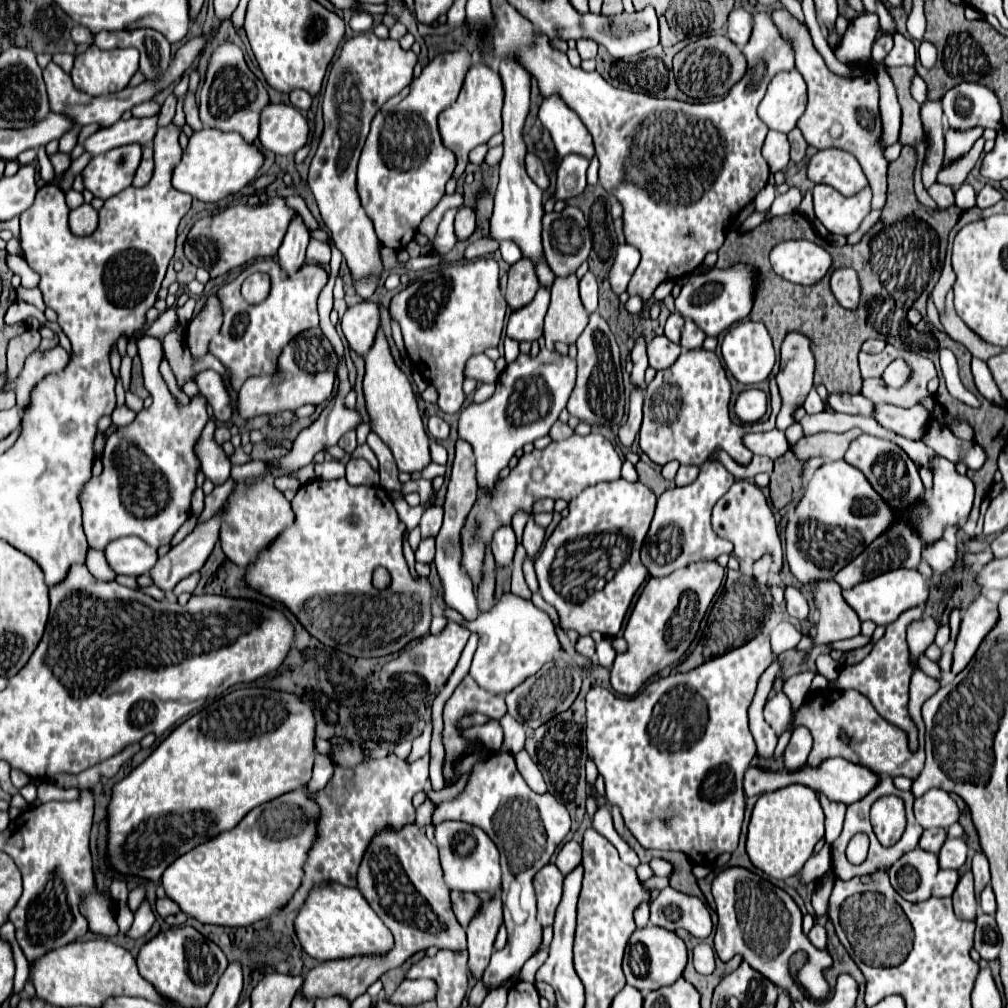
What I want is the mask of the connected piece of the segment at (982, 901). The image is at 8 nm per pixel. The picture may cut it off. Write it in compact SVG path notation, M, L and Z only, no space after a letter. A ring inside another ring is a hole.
M991 885L983 889L983 895L979 897L979 907L983 909L983 913L995 915L995 893L991 891Z

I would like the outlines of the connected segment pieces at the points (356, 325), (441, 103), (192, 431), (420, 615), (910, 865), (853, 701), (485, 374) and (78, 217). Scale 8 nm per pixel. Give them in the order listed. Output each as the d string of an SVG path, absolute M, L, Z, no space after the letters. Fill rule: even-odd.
M361 301L349 307L341 319L341 329L347 337L347 343L359 355L365 355L373 347L379 325L381 313L375 301Z
M451 51L437 55L427 67L423 67L421 75L415 77L411 85L403 89L403 93L389 99L371 121L371 131L359 157L357 191L367 217L375 225L375 233L379 241L391 249L399 251L407 247L407 243L415 237L417 225L421 223L423 215L427 215L427 211L431 211L431 207L439 203L439 199L445 193L445 183L453 175L455 155L441 141L437 129L437 115L457 99L469 65L471 65L471 55L467 55L467 51Z
M145 335L137 341L137 347L145 375L145 389L151 393L153 403L149 409L139 411L133 423L119 427L107 437L101 459L103 473L91 477L79 493L87 543L99 551L103 551L111 539L127 535L141 537L153 549L169 545L175 531L191 513L191 493L199 469L193 445L207 423L205 401L203 397L195 397L189 405L175 403L159 375L159 363L163 359L161 341Z
M313 479L299 487L291 501L291 509L295 513L295 523L275 537L275 541L247 567L243 579L249 589L285 605L323 645L353 657L385 657L401 651L411 639L429 633L433 589L427 579L415 581L409 573L401 551L405 523L397 517L393 501L383 487L353 487L345 479ZM379 565L389 569L393 579L391 587L383 591L371 585L371 575Z
M917 847L891 865L889 879L903 899L919 903L931 897L931 887L937 871L937 855Z
M827 689L811 695L795 715L795 725L801 725L801 723L813 733L813 749L809 753L807 765L819 765L827 757L843 757L851 763L865 765L877 775L891 775L891 777L903 775L909 779L915 779L923 769L923 763L925 763L923 741L919 743L919 749L913 753L909 749L907 733L897 725L891 725L889 721L885 721L869 703L869 699L855 689L849 689L849 691ZM819 701L829 701L829 703L823 709L819 709ZM841 729L851 739L847 745L839 743Z
M483 353L473 355L473 357L467 359L463 375L465 377L473 377L473 379L477 379L481 383L495 383L497 381L495 363L487 355L483 355Z
M83 203L69 213L69 227L73 235L91 235L97 229L97 211L89 203Z

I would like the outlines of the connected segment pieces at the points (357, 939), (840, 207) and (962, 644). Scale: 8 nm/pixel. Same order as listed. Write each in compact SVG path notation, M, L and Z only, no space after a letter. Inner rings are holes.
M333 881L311 887L305 903L301 905L293 921L293 927L303 951L319 961L353 957L353 955L387 953L393 947L391 931L375 915L375 911L363 899L359 889L343 887Z
M829 185L813 187L815 215L833 235L849 235L853 233L863 217L869 213L871 205L871 189L865 187L853 197L841 195L837 189Z
M977 597L965 611L961 619L961 627L955 639L955 651L953 651L953 675L961 673L967 663L973 659L975 651L979 649L981 641L987 637L991 627L995 627L999 621L997 603L989 601L987 597Z

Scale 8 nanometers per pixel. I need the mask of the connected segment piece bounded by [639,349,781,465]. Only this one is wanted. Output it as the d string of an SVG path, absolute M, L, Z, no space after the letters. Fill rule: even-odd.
M693 349L683 351L679 359L667 367L657 371L655 379L649 383L645 391L645 403L643 403L643 425L639 433L639 445L643 453L649 455L651 461L657 465L665 465L669 461L679 461L681 465L701 465L715 449L723 449L731 455L733 461L739 465L747 465L753 459L753 453L743 445L743 437L747 433L759 433L759 431L771 431L775 427L775 419L781 407L779 390L775 378L769 379L771 415L767 421L752 424L733 424L729 419L729 397L731 397L731 385L727 381L727 375L719 363L719 357L713 351L707 349Z

